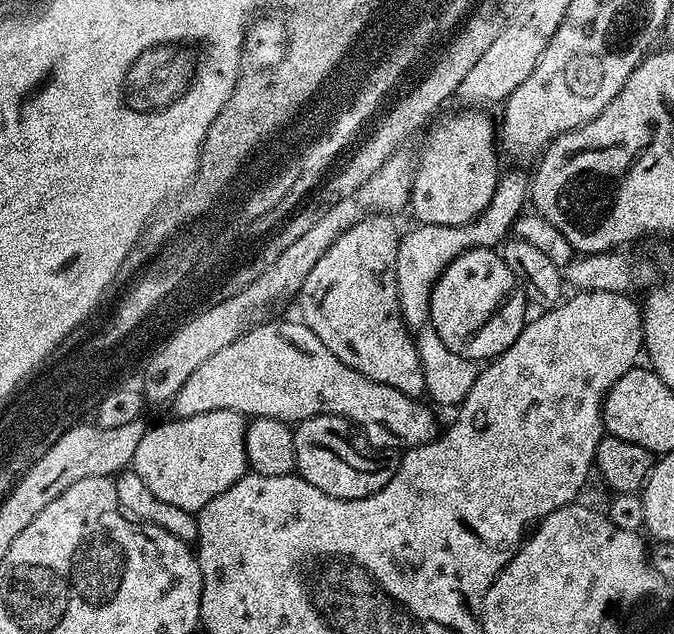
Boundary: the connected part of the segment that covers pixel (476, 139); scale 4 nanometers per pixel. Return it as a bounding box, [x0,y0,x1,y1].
[410,110,502,226]

